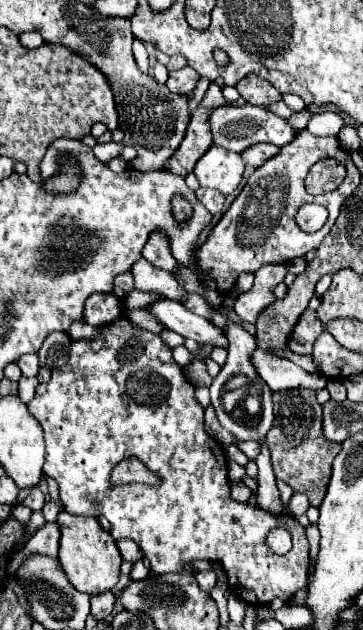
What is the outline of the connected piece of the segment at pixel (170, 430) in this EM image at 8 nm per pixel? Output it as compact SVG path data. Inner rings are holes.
M118 317L114 323L110 323L108 327L102 329L102 333L96 339L90 341L72 341L72 349L70 349L70 359L64 367L54 369L52 371L52 379L48 383L38 383L36 387L36 397L28 403L30 413L40 421L42 429L44 429L44 437L46 437L46 463L44 463L44 475L56 479L58 487L60 487L60 499L64 503L64 511L78 515L78 517L106 517L112 525L110 535L114 537L114 541L120 539L132 539L140 545L144 557L150 561L150 573L154 575L166 575L166 573L190 573L196 575L194 569L194 561L212 561L212 563L220 563L222 569L226 571L228 577L228 585L230 591L234 595L240 595L240 599L244 599L250 605L262 605L262 603L270 603L276 597L284 597L288 599L292 593L296 593L300 587L306 585L306 577L308 577L308 567L310 567L310 557L308 557L308 539L306 539L306 529L292 517L292 515L272 515L262 511L258 505L252 503L236 503L230 497L230 483L228 483L228 463L226 463L226 455L220 443L216 443L216 439L212 439L206 429L204 429L204 407L198 403L198 399L194 397L194 385L184 377L182 367L172 359L172 349L166 347L162 343L162 339L154 333L148 331L140 331L134 329L132 325L128 325L126 317ZM128 455L136 455L140 457L152 471L158 471L158 475L162 477L162 485L158 487L150 487L144 483L126 483L126 485L112 485L110 483L110 473L112 469L126 459ZM274 527L284 527L286 531L290 531L292 535L292 549L286 555L276 555L268 549L266 545L266 533Z

